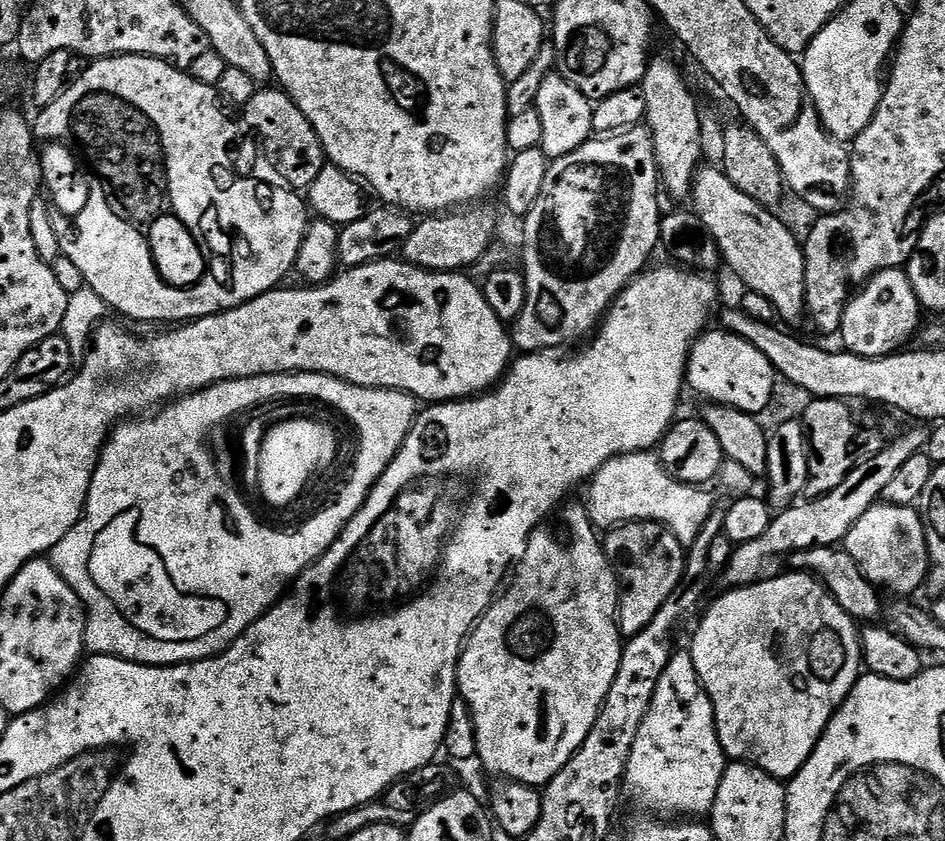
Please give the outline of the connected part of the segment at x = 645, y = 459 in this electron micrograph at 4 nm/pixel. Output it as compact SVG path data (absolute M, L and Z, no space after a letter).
M655 451L631 452L612 456L587 481L586 507L592 527L597 530L611 530L618 524L631 524L634 520L654 520L668 528L687 550L694 546L698 534L702 534L702 526L706 526L706 518L710 518L710 514L718 507L716 496L747 496L753 491L752 484L754 477L750 470L730 459L725 459L715 483L701 486L684 484L673 478L664 469L664 463Z

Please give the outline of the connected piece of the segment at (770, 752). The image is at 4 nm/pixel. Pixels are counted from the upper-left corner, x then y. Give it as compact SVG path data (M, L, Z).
M785 571L785 576L776 576L773 580L761 578L755 584L747 584L744 588L733 588L725 591L725 596L720 596L708 608L708 613L700 620L696 633L692 636L692 661L694 670L698 670L698 678L704 684L706 694L714 706L716 715L716 729L718 738L724 747L724 754L732 762L753 764L766 774L770 774L775 780L787 782L802 770L802 766L810 758L810 754L818 746L820 735L828 729L828 723L833 714L839 710L844 699L852 693L852 687L862 675L862 649L860 636L858 635L857 621L848 616L846 610L832 597L828 589L816 576L808 572Z

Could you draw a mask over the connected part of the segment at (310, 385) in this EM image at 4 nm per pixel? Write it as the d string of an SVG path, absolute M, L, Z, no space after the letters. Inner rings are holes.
M290 372L278 376L223 380L220 384L211 384L209 388L201 388L198 392L181 396L161 407L155 414L148 414L143 418L128 418L117 424L112 429L112 435L108 437L108 443L100 452L100 460L90 482L88 501L84 503L84 513L81 514L79 522L68 531L66 538L62 538L62 542L58 542L58 546L54 546L50 553L52 565L75 590L84 605L85 649L97 656L116 656L120 660L133 660L135 664L153 666L207 660L209 656L223 652L259 616L264 615L285 595L293 581L306 572L311 564L316 563L322 554L326 554L326 550L330 550L330 546L340 537L350 518L358 514L370 490L376 485L378 478L382 478L386 466L390 466L390 462L398 454L417 415L418 401L405 391L393 392L391 388L354 386L321 372ZM265 398L268 402L274 402L274 424L270 428L238 428L238 436L222 436L226 430L218 428L218 424L226 424L228 413L236 413L237 409L247 408L248 404L256 404L256 400ZM346 419L353 424L352 427L348 428Z

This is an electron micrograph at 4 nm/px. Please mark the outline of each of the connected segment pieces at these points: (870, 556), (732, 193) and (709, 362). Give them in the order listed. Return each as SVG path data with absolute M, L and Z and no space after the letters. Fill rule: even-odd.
M876 503L854 522L842 548L852 556L869 583L884 592L893 592L893 597L908 598L911 592L920 592L925 587L929 570L927 534L921 513L915 507Z
M704 166L697 171L690 193L691 207L706 231L716 239L720 254L725 265L732 267L732 272L745 285L747 291L762 294L766 302L774 306L777 317L785 325L796 324L806 316L806 281L804 278L804 249L801 241L776 217L775 211L763 208L754 198L746 198L730 178L724 176L723 171Z
M712 331L701 334L688 353L687 387L714 404L725 404L753 414L766 410L772 404L778 388L778 373L770 358L766 358L762 350L754 350L750 342L738 338L733 332Z

